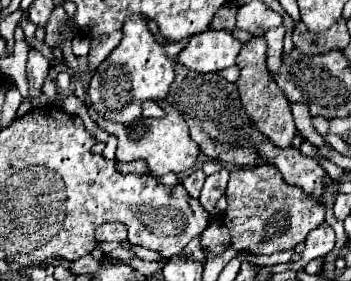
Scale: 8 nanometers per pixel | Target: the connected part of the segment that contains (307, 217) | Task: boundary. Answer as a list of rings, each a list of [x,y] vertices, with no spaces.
[[[270,164],[246,166],[230,172],[228,210],[222,218],[232,236],[232,248],[250,254],[274,254],[290,250],[306,240],[306,236],[324,222],[324,206],[312,202],[298,186],[284,182],[278,168]]]

